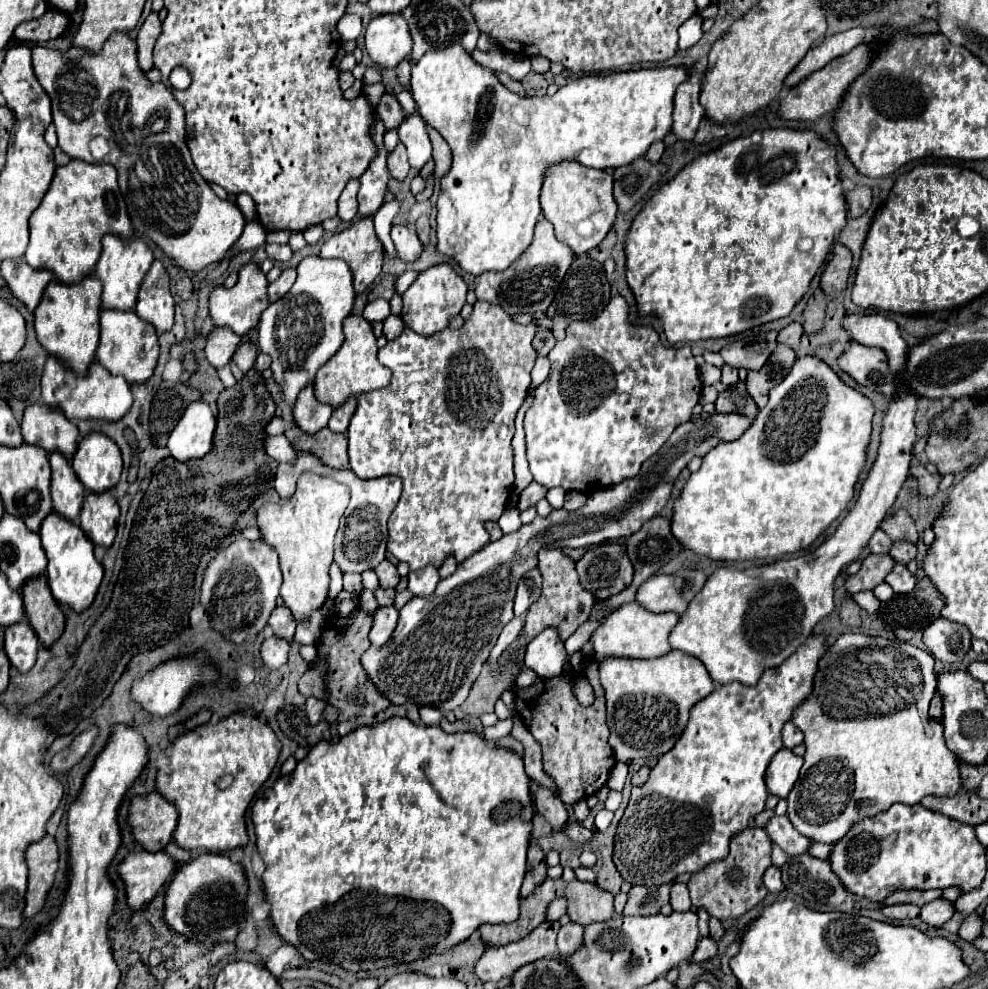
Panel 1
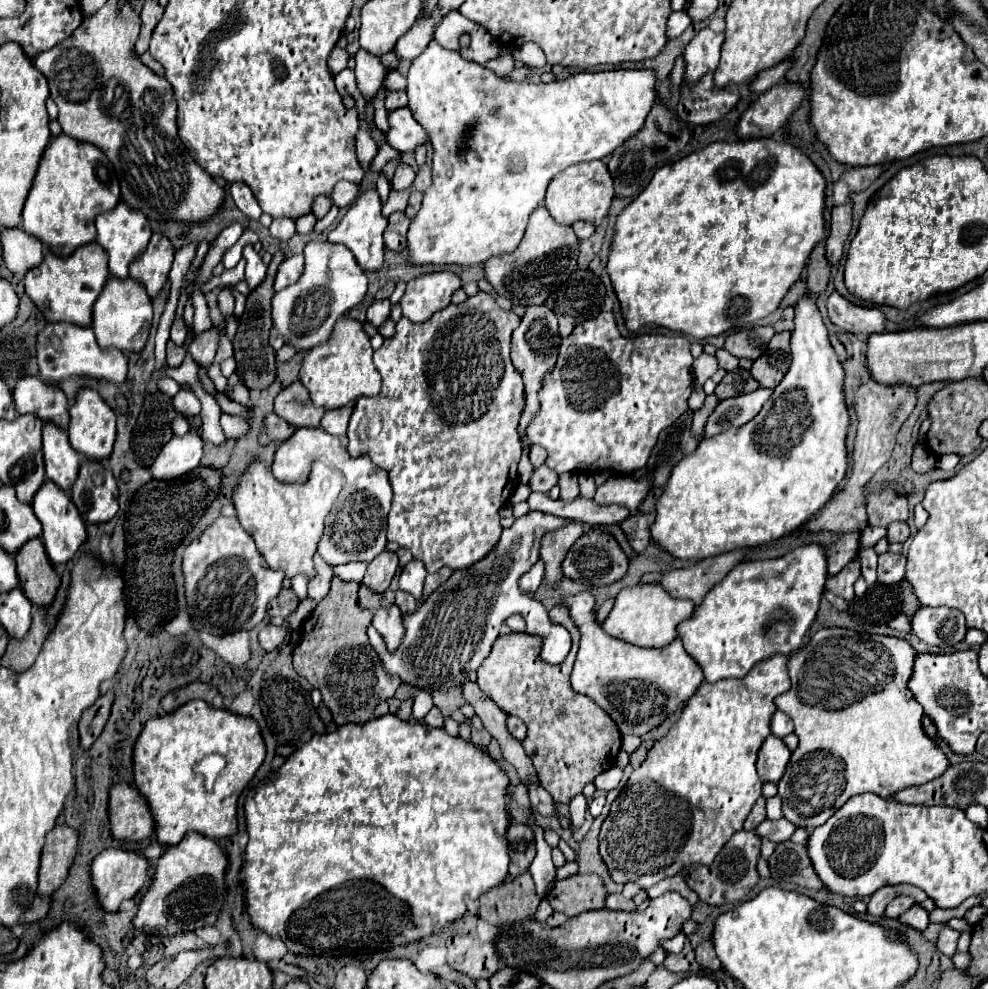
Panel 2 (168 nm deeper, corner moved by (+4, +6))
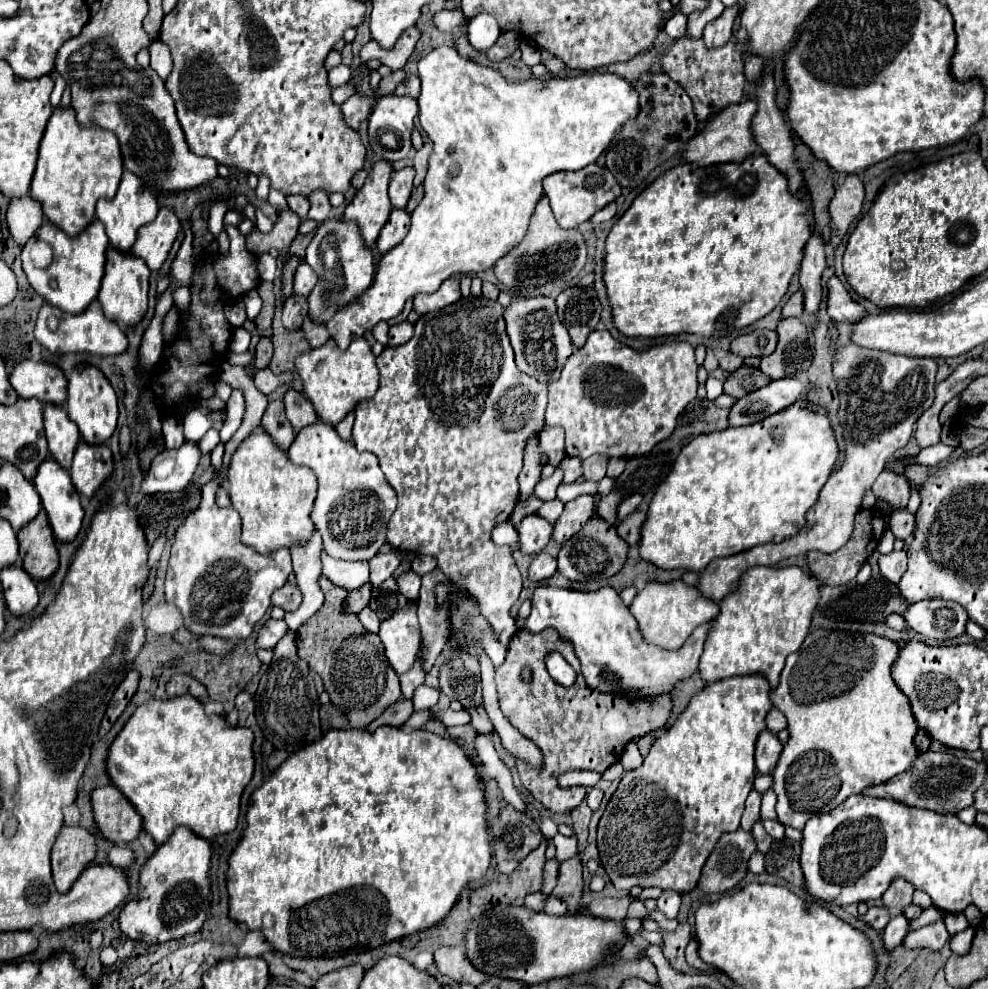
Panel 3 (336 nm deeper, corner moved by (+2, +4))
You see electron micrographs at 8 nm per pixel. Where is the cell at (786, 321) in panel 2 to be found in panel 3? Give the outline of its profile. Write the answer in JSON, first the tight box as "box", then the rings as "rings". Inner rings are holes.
{"box":[783,290,803,318],"rings":[[[797,290],[783,306],[783,318],[803,318],[803,290]]]}

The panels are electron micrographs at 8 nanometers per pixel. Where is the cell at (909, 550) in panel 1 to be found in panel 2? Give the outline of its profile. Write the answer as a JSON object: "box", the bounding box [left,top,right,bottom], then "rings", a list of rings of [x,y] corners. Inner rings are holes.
{"box":[887,522,909,544],"rings":[[[893,522],[887,528],[887,540],[889,540],[889,544],[893,544],[893,542],[905,544],[907,538],[909,538],[909,526],[905,522]]]}

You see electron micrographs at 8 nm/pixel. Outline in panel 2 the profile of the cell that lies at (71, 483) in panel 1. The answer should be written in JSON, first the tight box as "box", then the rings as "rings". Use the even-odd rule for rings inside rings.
{"box":[43,424,81,492],"rings":[[[55,424],[43,426],[43,456],[45,456],[45,476],[63,492],[69,492],[79,476],[81,456],[71,448],[67,432],[55,428]]]}

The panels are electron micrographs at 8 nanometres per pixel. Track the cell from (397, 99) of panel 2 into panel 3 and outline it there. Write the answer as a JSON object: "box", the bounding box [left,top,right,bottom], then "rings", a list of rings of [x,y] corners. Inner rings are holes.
{"box":[395,74,421,98],"rings":[[[407,74],[405,80],[395,88],[395,94],[399,96],[411,96],[411,98],[417,98],[417,94],[421,92],[421,82],[415,74]]]}

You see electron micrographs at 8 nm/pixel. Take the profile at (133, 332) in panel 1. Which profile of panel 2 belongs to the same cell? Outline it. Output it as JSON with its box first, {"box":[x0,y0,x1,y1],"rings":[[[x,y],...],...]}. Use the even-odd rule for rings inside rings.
{"box":[91,278,153,354],"rings":[[[109,278],[93,306],[91,328],[93,328],[97,342],[103,350],[115,348],[115,350],[121,350],[123,354],[131,354],[131,352],[141,352],[145,348],[149,328],[151,328],[151,318],[153,318],[151,298],[145,294],[145,290],[135,280]]]}

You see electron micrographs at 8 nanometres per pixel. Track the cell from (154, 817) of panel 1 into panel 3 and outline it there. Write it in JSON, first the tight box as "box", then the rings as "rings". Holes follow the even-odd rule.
{"box":[91,784,143,844],"rings":[[[111,784],[91,792],[91,808],[99,832],[115,844],[127,844],[135,840],[143,828],[139,812]]]}

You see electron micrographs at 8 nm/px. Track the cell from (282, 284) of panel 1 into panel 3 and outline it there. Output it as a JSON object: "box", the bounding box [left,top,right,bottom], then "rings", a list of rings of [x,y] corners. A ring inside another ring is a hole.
{"box":[295,262,317,296],"rings":[[[301,262],[301,266],[297,268],[297,274],[295,274],[295,294],[301,294],[301,296],[309,296],[309,290],[313,290],[313,286],[317,284],[317,274],[313,272],[313,268],[307,264],[307,262]]]}

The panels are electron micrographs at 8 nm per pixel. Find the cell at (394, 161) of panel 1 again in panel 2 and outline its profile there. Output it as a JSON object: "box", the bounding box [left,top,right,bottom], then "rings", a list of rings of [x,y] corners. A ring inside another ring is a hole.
{"box":[391,162,415,190],"rings":[[[401,162],[401,164],[397,166],[397,170],[395,170],[393,180],[391,180],[391,188],[395,188],[395,190],[405,190],[405,188],[409,188],[413,182],[415,182],[415,170],[413,170],[409,164]]]}

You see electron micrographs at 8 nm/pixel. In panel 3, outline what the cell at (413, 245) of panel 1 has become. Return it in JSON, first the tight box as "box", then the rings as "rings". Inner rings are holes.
{"box":[377,210,409,254],"rings":[[[393,210],[387,224],[383,226],[379,238],[377,238],[377,250],[381,254],[385,254],[387,250],[391,250],[395,244],[399,244],[409,230],[409,214],[407,210]]]}

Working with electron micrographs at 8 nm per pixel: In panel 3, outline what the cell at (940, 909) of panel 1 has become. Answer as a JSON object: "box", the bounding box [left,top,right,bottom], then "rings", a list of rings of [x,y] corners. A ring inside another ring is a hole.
{"box":[881,914,907,950],"rings":[[[897,914],[889,920],[889,924],[883,928],[881,938],[883,938],[883,946],[887,950],[893,950],[895,946],[899,946],[903,942],[903,938],[907,936],[907,918],[903,914]]]}

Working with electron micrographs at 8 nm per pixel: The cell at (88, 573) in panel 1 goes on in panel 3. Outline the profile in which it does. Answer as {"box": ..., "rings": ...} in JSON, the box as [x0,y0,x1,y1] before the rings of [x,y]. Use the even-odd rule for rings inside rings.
{"box":[33,458,83,542],"rings":[[[47,458],[37,468],[33,484],[41,496],[55,538],[59,542],[71,542],[81,528],[83,508],[69,470],[61,470],[53,458]]]}

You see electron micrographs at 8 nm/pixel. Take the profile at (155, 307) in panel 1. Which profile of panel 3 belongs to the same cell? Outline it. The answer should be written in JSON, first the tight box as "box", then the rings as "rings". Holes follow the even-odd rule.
{"box":[131,206,181,270],"rings":[[[161,206],[157,218],[149,222],[149,226],[141,226],[141,234],[137,234],[131,252],[143,258],[151,270],[159,270],[179,234],[179,228],[181,224],[175,210],[171,206]]]}

